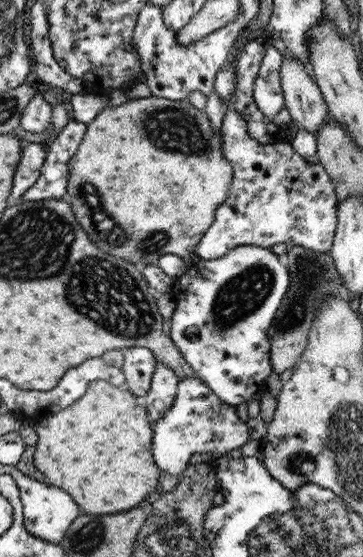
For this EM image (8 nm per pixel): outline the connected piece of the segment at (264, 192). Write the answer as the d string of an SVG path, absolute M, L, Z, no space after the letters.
M238 36L236 42L239 47L235 61L228 66L222 66L215 76L214 91L218 92L225 107L225 117L221 126L224 157L232 165L232 182L228 188L228 198L224 204L216 208L214 220L210 228L202 235L196 245L197 259L210 261L224 256L228 251L242 244L256 245L257 247L272 248L274 244L282 242L288 246L301 246L314 252L329 252L333 245L337 227L337 206L339 205L334 184L324 166L316 160L306 160L300 153L296 153L290 143L260 144L248 136L248 124L242 112L230 108L230 93L236 89L236 65L244 45L252 41L248 37Z

